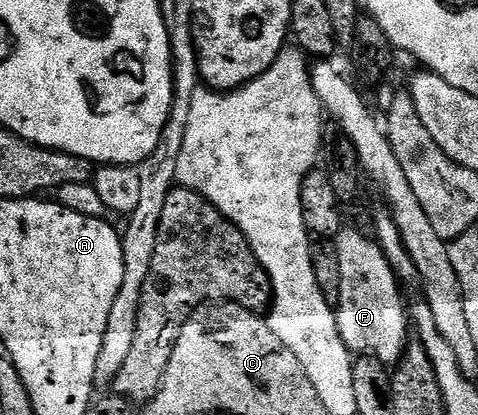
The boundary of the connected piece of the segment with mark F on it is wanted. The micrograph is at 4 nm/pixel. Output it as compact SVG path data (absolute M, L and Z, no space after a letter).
M341 228L338 236L334 239L337 253L339 270L341 272L338 303L334 308L336 322L338 323L338 335L342 335L342 343L353 355L363 355L373 358L385 367L392 367L399 362L404 354L404 347L410 340L410 317L406 312L406 301L400 298L402 286L397 281L386 255L371 236L359 233L356 229Z

